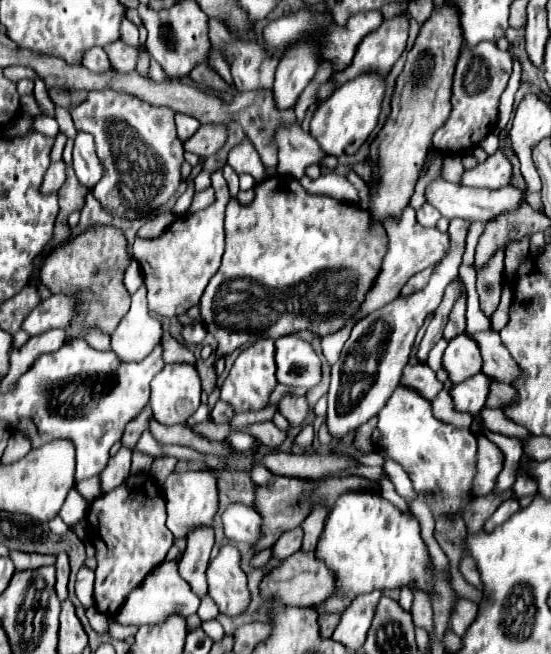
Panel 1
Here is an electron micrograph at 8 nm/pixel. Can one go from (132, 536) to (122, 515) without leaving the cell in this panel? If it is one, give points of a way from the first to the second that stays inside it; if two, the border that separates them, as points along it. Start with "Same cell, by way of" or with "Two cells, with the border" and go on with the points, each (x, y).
Same cell, by way of (126, 526)

